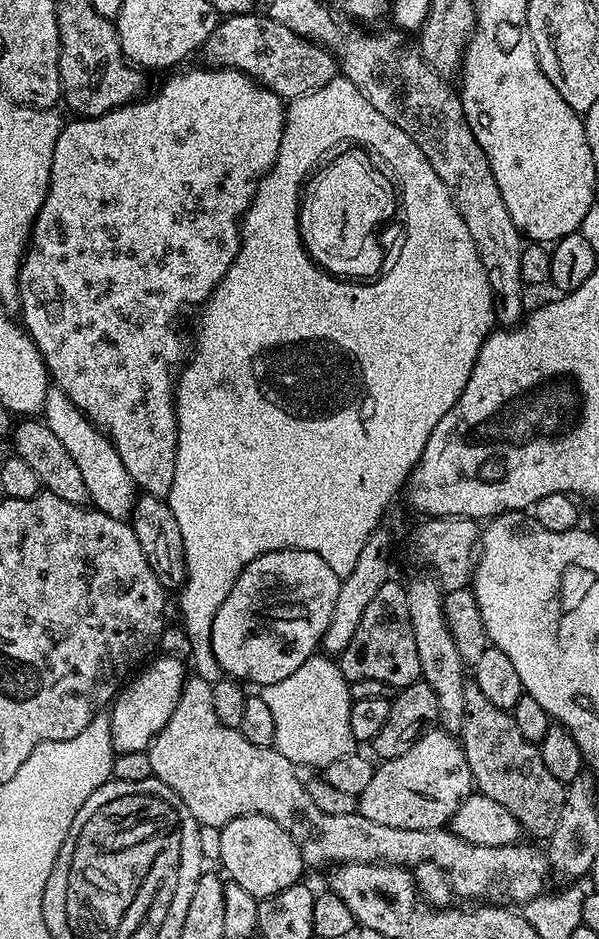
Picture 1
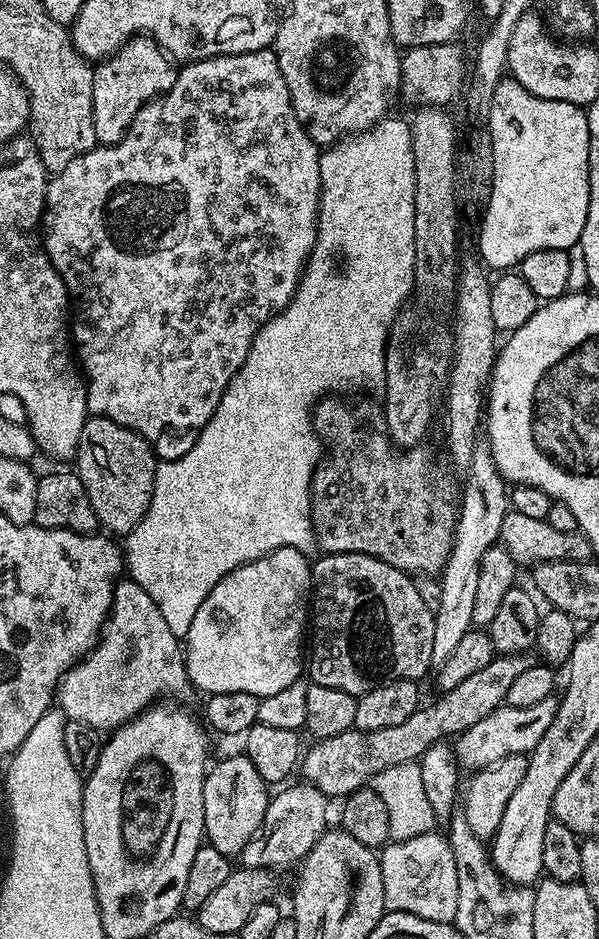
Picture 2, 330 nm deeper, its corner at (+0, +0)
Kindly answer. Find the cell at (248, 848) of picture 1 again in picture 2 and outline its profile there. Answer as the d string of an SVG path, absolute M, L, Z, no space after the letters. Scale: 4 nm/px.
M243 754L228 756L207 769L204 777L204 835L207 843L218 854L229 858L239 857L240 851L259 832L266 818L266 806L270 799L269 785L264 783L262 774L254 770L254 762Z

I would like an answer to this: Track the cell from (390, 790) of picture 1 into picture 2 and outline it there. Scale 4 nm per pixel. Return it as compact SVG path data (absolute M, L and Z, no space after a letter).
M555 695L547 696L538 706L510 706L505 703L496 708L482 722L474 722L466 731L461 732L454 740L454 753L457 761L468 770L485 768L502 758L531 754L542 742L542 734L546 734L550 722L554 722L554 714L558 700Z

